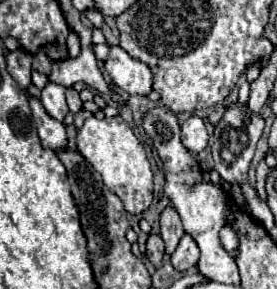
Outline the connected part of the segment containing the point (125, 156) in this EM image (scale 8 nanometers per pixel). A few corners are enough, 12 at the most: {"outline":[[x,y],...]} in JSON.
{"outline":[[89,117],[79,153],[143,213],[153,173],[141,141],[119,117]]}

